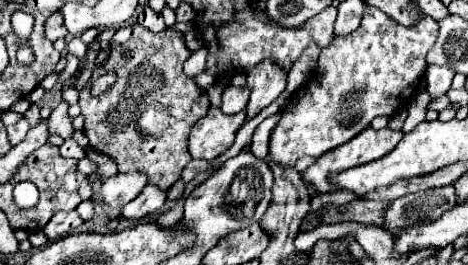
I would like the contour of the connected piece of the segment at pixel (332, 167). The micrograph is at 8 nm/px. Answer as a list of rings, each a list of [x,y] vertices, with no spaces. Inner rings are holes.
[[[369,127],[369,129],[365,129],[363,133],[359,133],[355,139],[351,139],[349,143],[345,143],[345,145],[333,149],[333,151],[327,151],[325,155],[321,155],[321,157],[315,161],[315,165],[311,165],[311,167],[303,173],[303,181],[305,181],[305,183],[311,183],[317,193],[331,193],[331,191],[337,189],[337,187],[333,187],[333,183],[329,183],[329,175],[331,175],[331,173],[341,173],[341,171],[347,171],[347,169],[351,169],[351,167],[365,165],[365,163],[371,163],[371,161],[375,161],[375,159],[385,157],[387,153],[391,153],[391,151],[397,147],[397,143],[401,141],[401,137],[403,137],[401,131],[391,131],[389,127],[385,127],[385,129],[381,129],[381,131],[375,131],[373,127]]]

